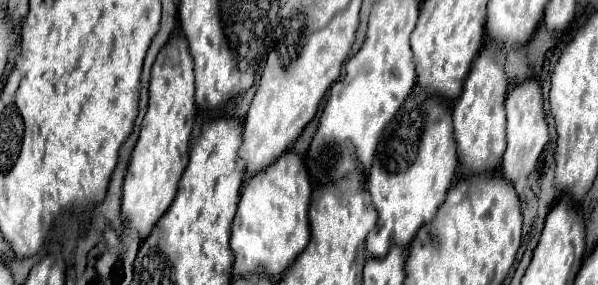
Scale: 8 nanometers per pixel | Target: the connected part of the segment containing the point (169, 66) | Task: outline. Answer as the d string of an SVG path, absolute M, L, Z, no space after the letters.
M173 35L159 51L149 85L149 107L141 125L139 141L133 149L125 185L121 219L123 225L137 231L145 239L159 217L169 209L177 195L179 179L189 161L189 135L195 121L195 77L193 57L183 35Z

